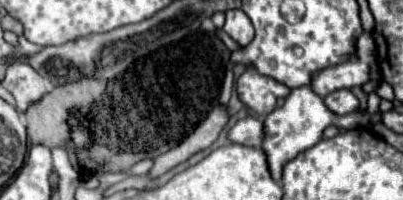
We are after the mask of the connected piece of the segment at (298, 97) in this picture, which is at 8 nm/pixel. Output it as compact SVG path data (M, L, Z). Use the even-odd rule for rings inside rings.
M301 86L301 88L293 88L291 94L285 98L283 106L281 108L275 108L265 120L265 140L263 140L263 150L267 154L267 162L269 162L269 170L273 174L273 180L281 184L283 180L283 168L289 160L293 160L297 154L309 150L311 146L315 146L321 136L323 136L323 130L327 126L337 126L337 128L345 128L345 130L353 130L353 128L361 128L361 126L367 126L371 120L371 116L367 112L353 112L353 114L345 114L345 116L339 116L339 114L333 114L321 96L317 96L313 92L311 86Z

